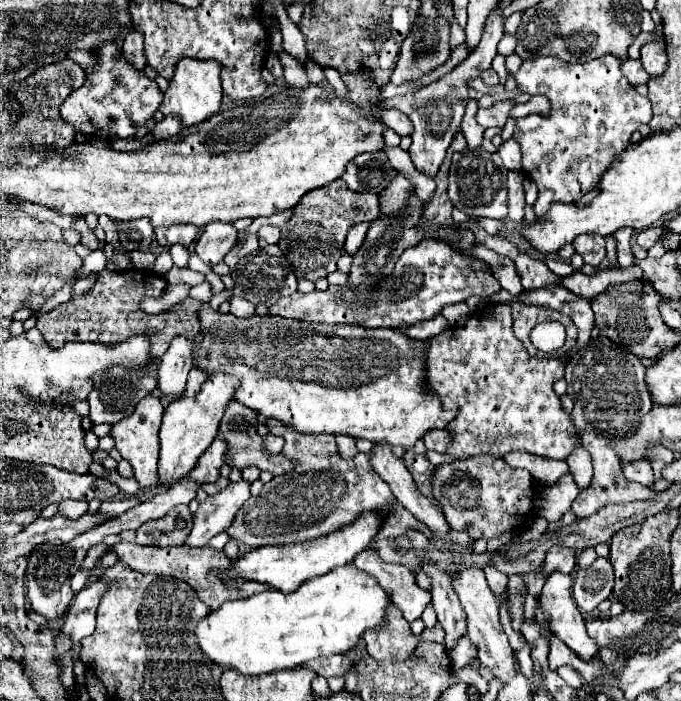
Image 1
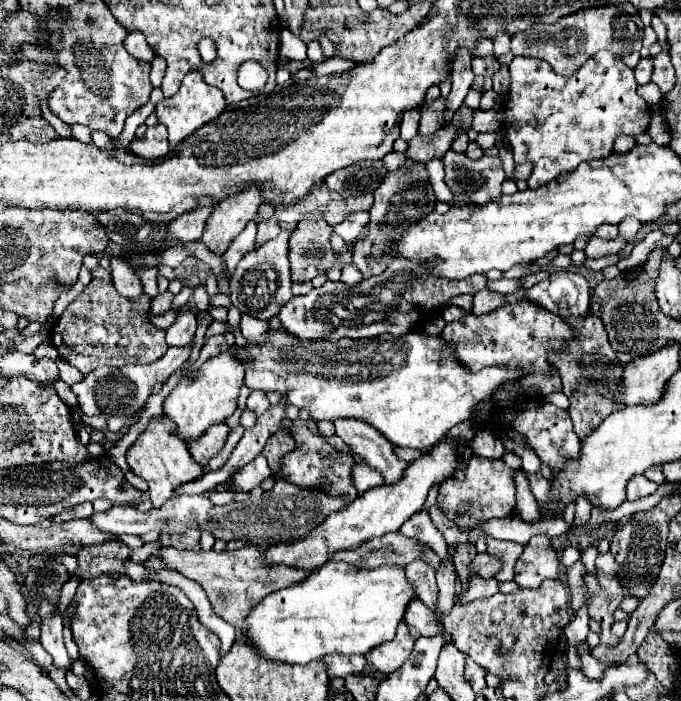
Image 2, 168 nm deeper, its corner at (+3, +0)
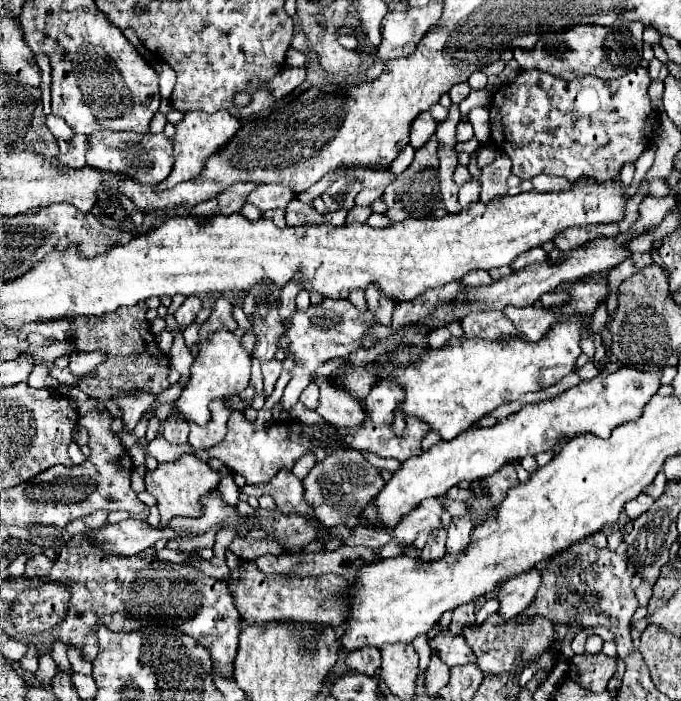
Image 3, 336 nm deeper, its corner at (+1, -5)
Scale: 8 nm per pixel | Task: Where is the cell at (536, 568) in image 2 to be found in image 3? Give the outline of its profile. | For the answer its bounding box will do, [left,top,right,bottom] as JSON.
[498,568,540,620]

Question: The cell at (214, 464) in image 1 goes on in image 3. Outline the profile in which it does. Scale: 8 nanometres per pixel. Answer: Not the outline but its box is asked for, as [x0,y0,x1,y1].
[188,402,230,450]

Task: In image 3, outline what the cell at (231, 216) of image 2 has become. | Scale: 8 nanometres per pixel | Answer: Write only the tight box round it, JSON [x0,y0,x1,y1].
[248,184,298,210]

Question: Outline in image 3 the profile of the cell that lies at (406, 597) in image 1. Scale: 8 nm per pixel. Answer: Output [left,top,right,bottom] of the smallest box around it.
[430,632,474,668]

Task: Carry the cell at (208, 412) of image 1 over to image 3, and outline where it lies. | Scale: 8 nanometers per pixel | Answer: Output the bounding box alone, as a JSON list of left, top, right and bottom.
[176,330,250,426]

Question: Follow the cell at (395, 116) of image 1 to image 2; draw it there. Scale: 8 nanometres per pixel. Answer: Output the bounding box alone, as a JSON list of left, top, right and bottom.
[400,109,420,141]

